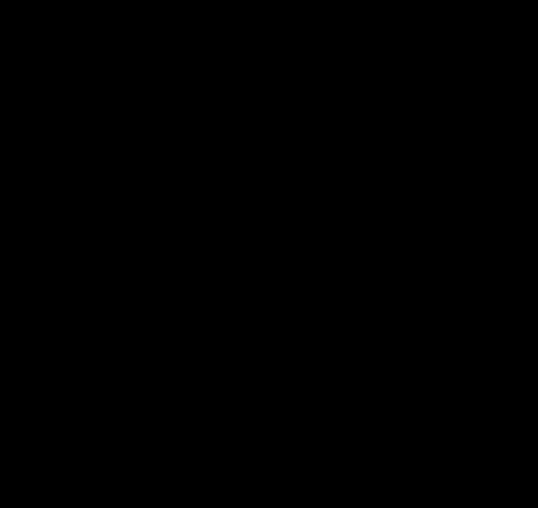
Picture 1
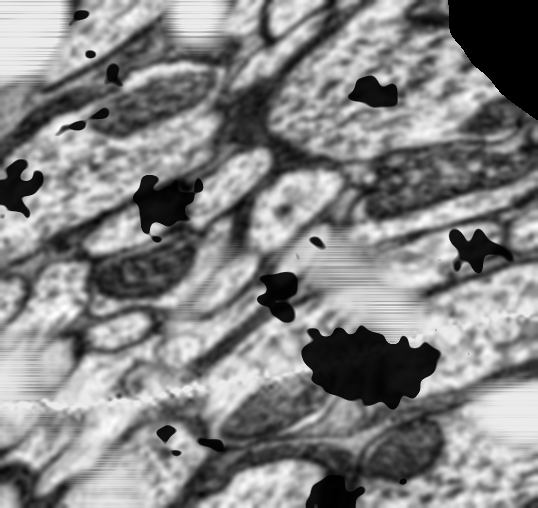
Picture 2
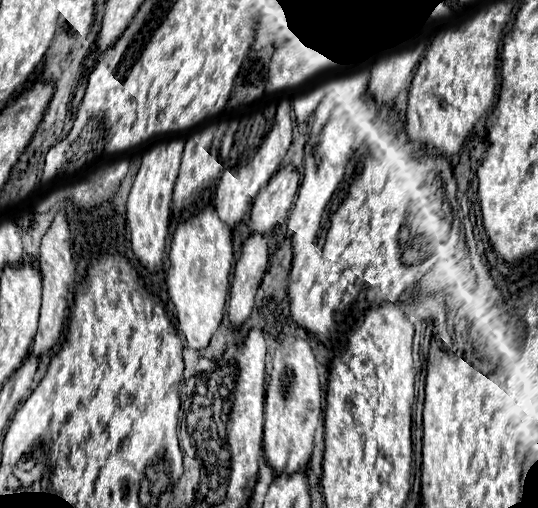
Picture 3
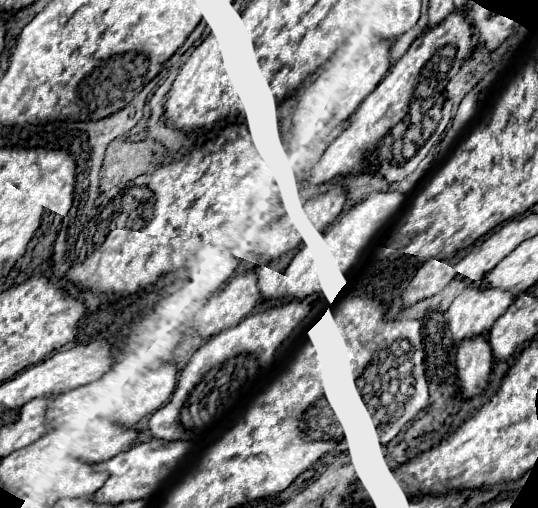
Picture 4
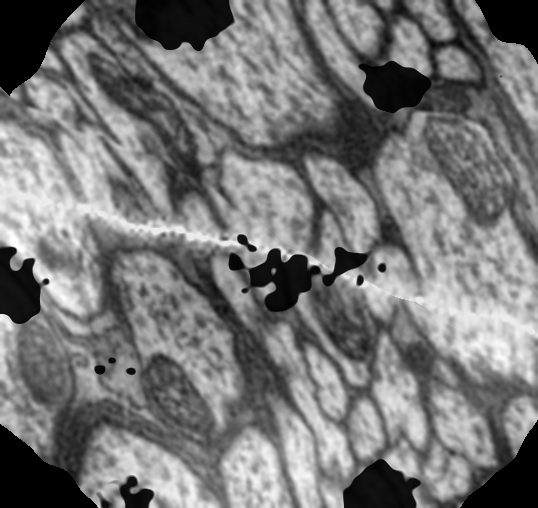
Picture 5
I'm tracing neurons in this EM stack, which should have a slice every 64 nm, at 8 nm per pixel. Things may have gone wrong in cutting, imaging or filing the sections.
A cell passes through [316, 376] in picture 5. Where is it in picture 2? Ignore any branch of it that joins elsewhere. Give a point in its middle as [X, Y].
[129, 327]

